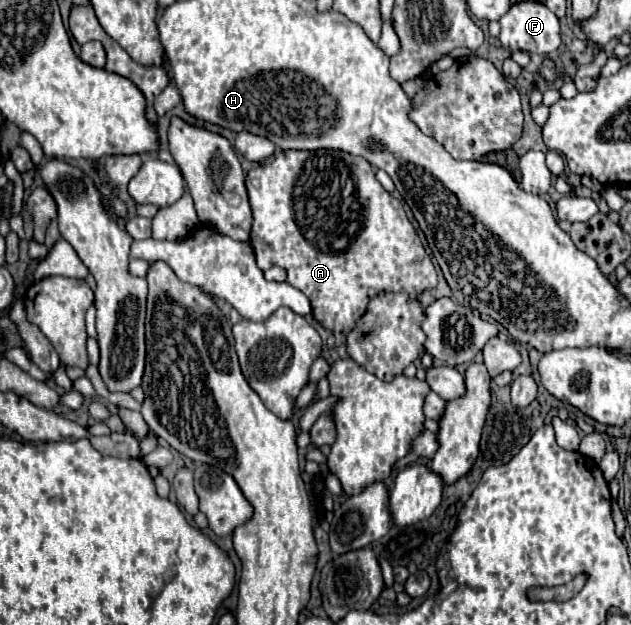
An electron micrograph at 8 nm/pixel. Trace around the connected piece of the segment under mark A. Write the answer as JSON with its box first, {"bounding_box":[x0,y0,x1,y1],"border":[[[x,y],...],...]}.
{"bounding_box":[246,149,438,333],"border":[[[320,149],[320,151],[280,151],[276,155],[274,161],[262,165],[262,167],[256,167],[248,173],[246,177],[246,187],[248,187],[248,197],[250,197],[250,205],[252,205],[252,215],[254,215],[254,225],[252,225],[252,247],[254,247],[254,253],[256,253],[256,261],[258,261],[258,267],[262,271],[266,271],[268,267],[272,265],[278,265],[282,267],[286,273],[288,273],[288,283],[296,289],[300,289],[312,303],[312,317],[314,321],[318,321],[324,329],[332,331],[332,333],[350,333],[356,325],[356,321],[364,315],[366,311],[366,305],[368,305],[368,299],[376,297],[380,291],[394,291],[394,293],[400,293],[400,291],[406,291],[410,293],[412,297],[418,297],[422,295],[426,289],[432,289],[436,283],[438,283],[438,277],[436,277],[436,269],[430,261],[430,257],[426,255],[412,223],[408,221],[406,217],[406,211],[402,207],[402,203],[392,197],[382,185],[380,181],[376,179],[374,175],[374,169],[372,165],[362,159],[362,157],[354,157],[350,153],[344,153],[344,151],[326,151],[326,149]]]}

